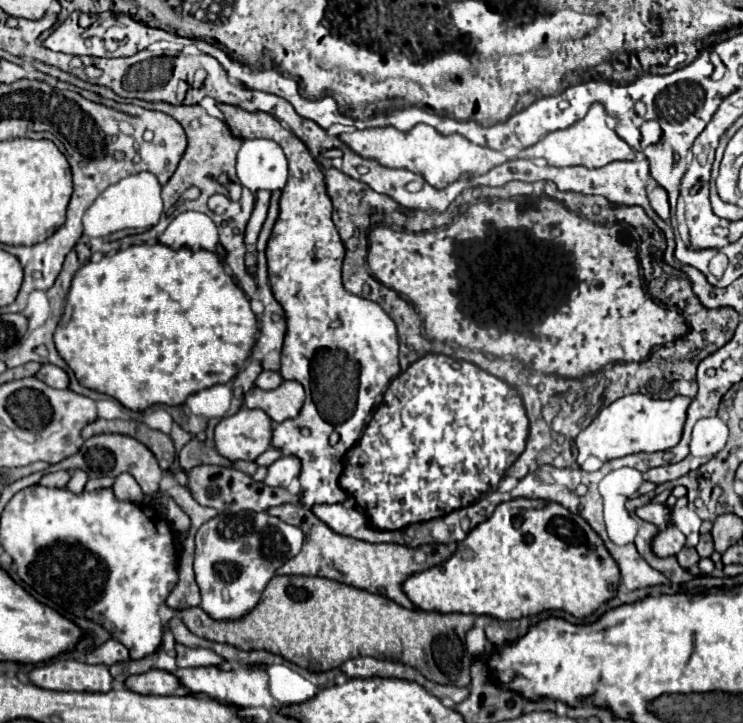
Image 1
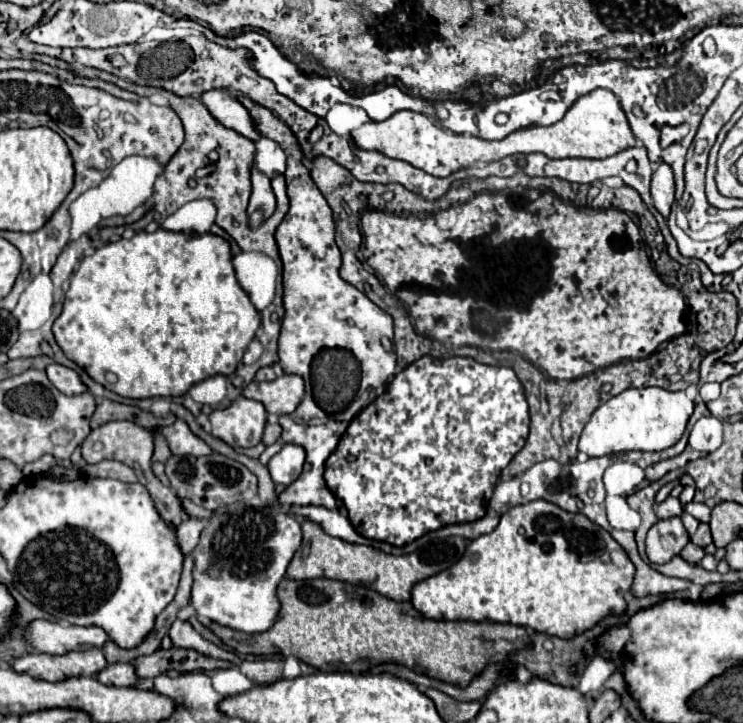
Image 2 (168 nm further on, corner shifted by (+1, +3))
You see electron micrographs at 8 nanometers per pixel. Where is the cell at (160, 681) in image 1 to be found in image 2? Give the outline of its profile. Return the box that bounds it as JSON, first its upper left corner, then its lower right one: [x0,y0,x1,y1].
[95,663,137,687]

